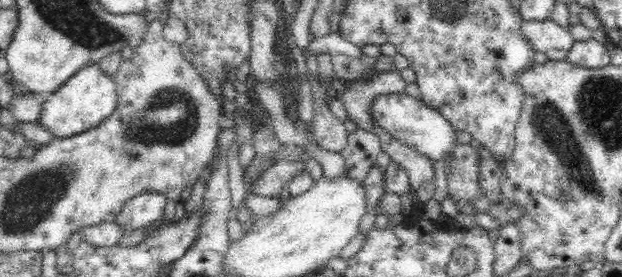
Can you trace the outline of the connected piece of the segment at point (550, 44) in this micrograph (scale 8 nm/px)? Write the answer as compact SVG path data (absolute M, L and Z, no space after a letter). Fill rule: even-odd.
M548 19L521 23L521 30L528 45L536 52L544 53L550 60L566 60L575 40L568 27Z

